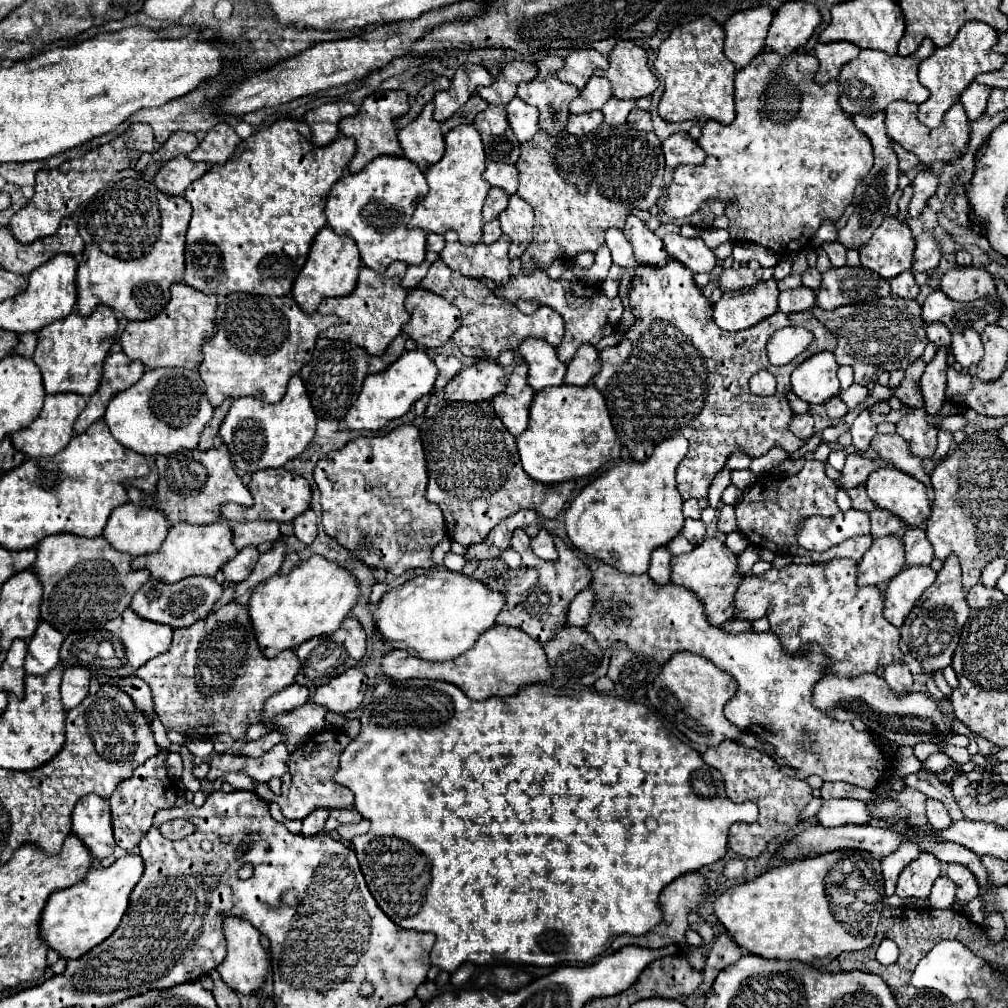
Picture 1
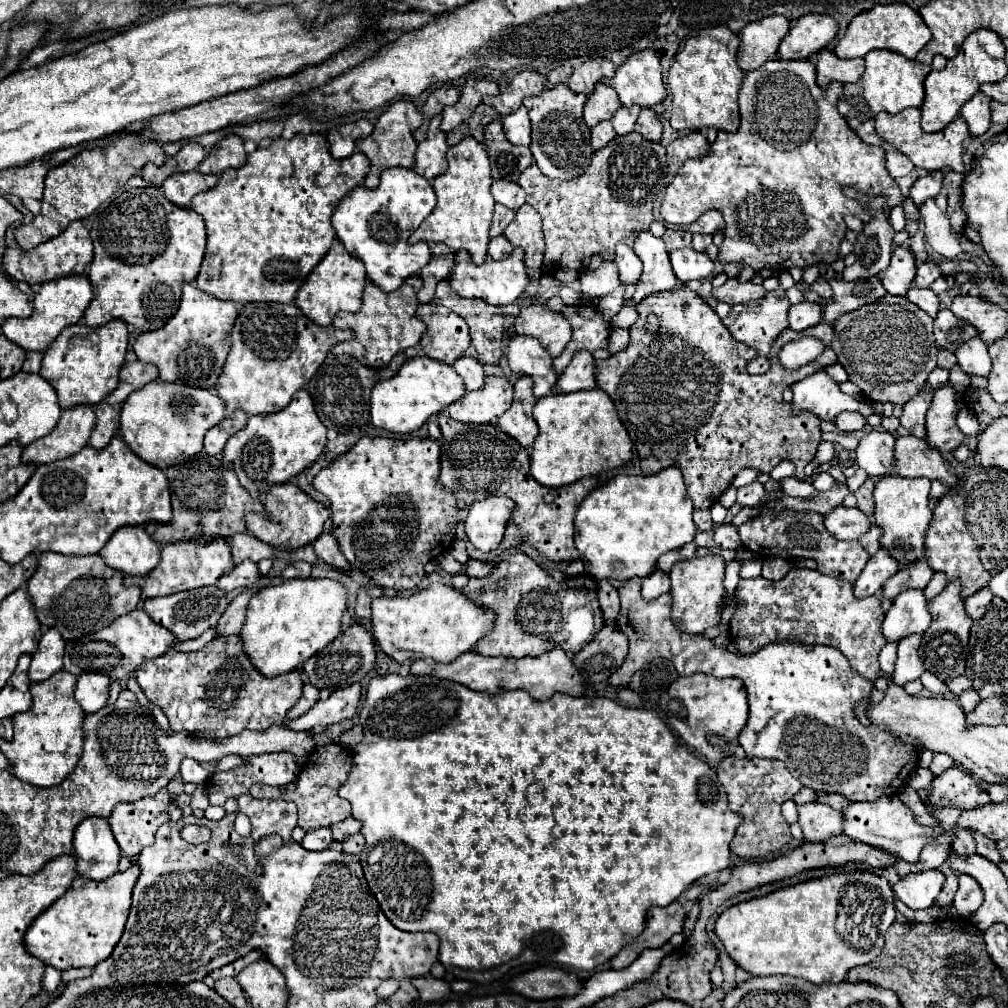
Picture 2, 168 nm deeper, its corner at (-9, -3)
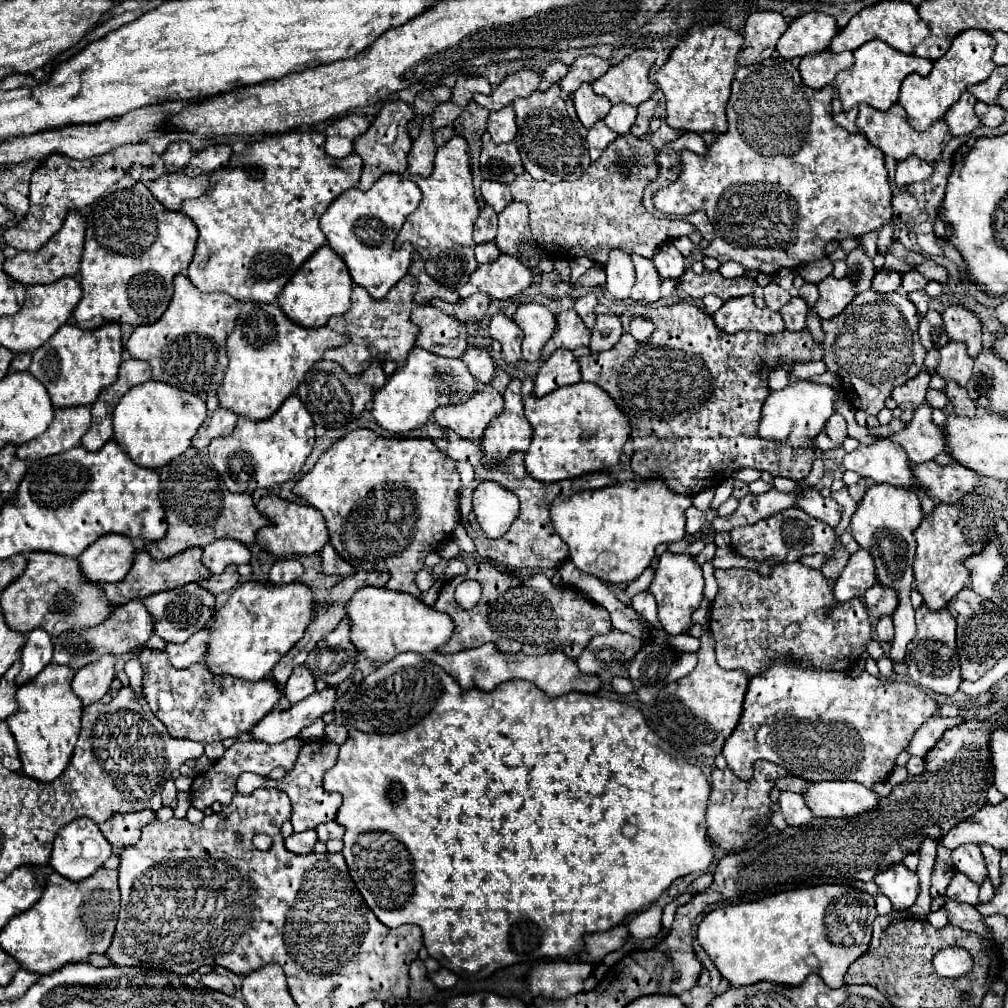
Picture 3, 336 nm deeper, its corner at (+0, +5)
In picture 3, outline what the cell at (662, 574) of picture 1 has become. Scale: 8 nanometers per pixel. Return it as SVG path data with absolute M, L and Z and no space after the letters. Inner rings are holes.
M641 592L637 596L633 596L631 606L637 614L641 614L651 626L659 626L657 616L655 616L655 600L649 596L649 592Z

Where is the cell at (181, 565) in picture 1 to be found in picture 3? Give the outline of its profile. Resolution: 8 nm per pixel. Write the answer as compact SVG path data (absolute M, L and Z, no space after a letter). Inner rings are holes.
M189 548L177 556L173 556L169 560L161 560L161 562L155 562L145 550L141 550L141 552L135 552L135 560L133 560L133 566L127 572L127 576L117 584L103 586L103 592L107 594L109 602L115 606L115 604L123 604L125 600L145 598L145 596L151 596L157 592L185 586L189 582L199 582L199 580L205 580L209 576L211 576L211 572L201 564L201 550L199 548Z

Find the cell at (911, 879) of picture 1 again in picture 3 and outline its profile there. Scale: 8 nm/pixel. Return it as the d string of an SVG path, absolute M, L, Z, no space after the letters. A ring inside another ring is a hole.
M903 864L889 868L889 872L881 872L881 876L875 876L875 884L879 886L879 892L891 900L895 910L911 908L919 894L917 874L907 870Z

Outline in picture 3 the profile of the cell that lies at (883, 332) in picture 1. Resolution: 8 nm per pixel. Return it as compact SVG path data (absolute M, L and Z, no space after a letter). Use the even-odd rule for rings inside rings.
M873 290L869 300L861 304L853 300L833 320L821 320L823 332L827 336L823 342L823 350L825 350L823 362L829 372L839 376L841 388L855 410L863 410L865 414L877 416L885 408L885 398L891 396L891 390L897 386L903 386L907 380L911 380L923 370L925 350L921 348L921 342L917 340L917 324L919 324L919 312L913 308L913 302L905 294L891 292L881 296L879 292L873 292Z

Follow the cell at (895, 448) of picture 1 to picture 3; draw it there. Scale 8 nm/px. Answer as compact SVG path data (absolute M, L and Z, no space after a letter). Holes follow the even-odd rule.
M915 464L913 474L917 476L923 494L945 504L955 504L963 494L969 494L977 486L983 486L981 478L975 472L969 472L969 468L961 468L961 464Z

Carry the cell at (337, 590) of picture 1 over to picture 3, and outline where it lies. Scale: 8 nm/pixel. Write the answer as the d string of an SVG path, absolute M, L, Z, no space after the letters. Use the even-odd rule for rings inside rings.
M245 582L239 588L233 590L233 594L227 598L227 602L215 610L213 624L211 624L211 634L209 634L209 644L207 652L203 658L203 664L211 674L223 676L235 676L243 680L263 680L269 678L269 672L297 640L305 634L305 628L309 626L309 620L313 618L313 592L305 584L287 584L287 586L273 586L273 584L257 584L257 582Z

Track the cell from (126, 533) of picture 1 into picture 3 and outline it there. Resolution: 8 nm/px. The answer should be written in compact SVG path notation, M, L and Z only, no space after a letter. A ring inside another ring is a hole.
M101 536L77 560L81 574L91 584L121 582L133 564L133 544L125 536Z

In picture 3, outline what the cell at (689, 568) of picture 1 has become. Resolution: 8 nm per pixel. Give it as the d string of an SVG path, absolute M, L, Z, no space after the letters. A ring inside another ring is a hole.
M665 552L659 558L659 566L655 570L655 578L649 586L649 592L657 600L657 612L659 612L659 622L665 628L667 634L681 634L689 620L691 614L699 608L703 600L703 572L701 566L687 554L671 554Z

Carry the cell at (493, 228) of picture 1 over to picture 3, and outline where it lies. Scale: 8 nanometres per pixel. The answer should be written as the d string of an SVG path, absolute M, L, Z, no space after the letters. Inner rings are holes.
M493 242L475 246L475 260L477 260L477 264L493 262L493 260L497 260L497 258L499 258L499 254L501 254L501 252L499 252L499 248L497 248Z

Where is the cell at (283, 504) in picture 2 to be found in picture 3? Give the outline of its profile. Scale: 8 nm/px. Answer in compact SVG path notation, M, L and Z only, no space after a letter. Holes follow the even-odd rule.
M263 496L257 502L257 510L269 518L269 526L261 528L257 534L257 546L273 556L311 556L319 554L321 548L329 542L323 516L313 506L287 502L279 496Z

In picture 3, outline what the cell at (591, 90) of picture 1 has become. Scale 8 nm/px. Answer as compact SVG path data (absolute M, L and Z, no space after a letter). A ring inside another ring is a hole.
M583 84L573 94L573 104L575 104L577 116L585 128L591 128L595 122L603 120L611 110L611 102L605 100L603 96L597 96L591 90L591 84Z

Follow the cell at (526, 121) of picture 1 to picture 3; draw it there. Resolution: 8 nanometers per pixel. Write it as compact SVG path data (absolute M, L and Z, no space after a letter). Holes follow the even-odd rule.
M505 106L503 110L491 112L487 120L487 132L495 142L513 142L517 124L515 124L515 112L513 106Z

